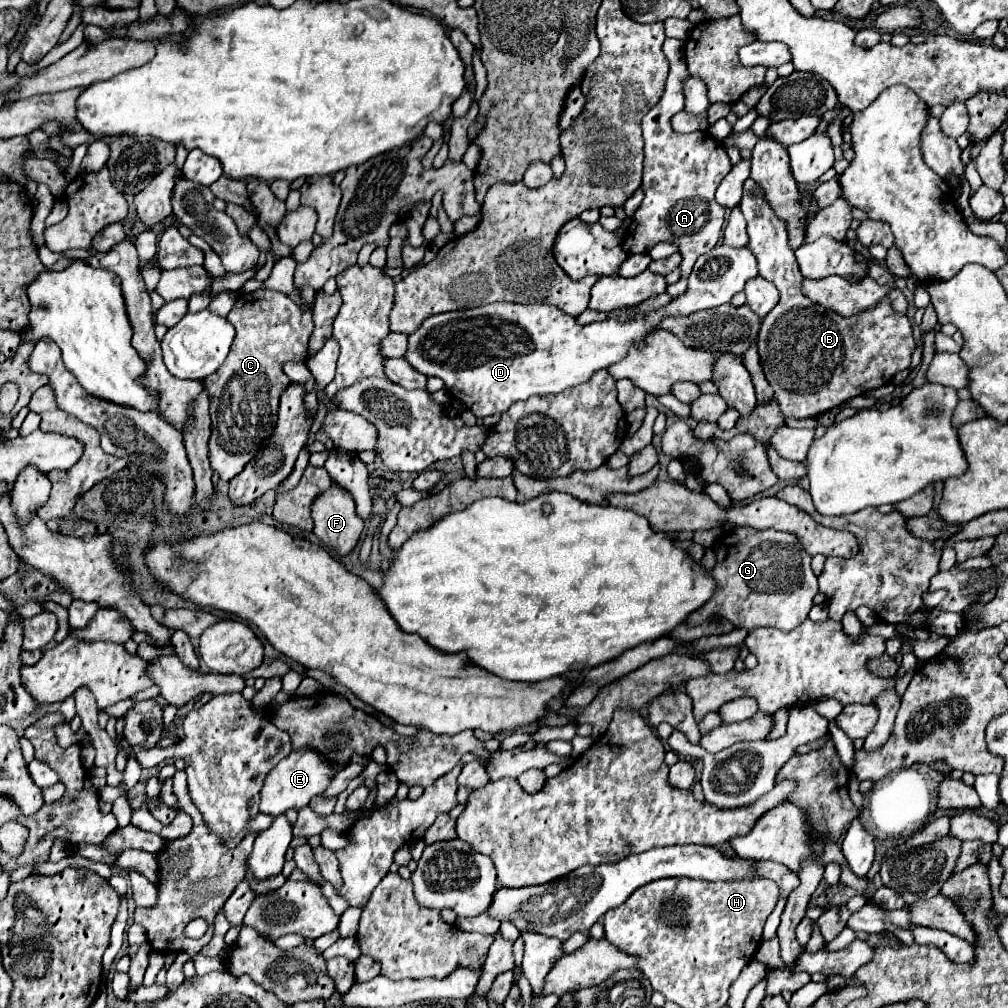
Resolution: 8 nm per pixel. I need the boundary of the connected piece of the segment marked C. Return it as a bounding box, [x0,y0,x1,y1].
[204,287,314,483]

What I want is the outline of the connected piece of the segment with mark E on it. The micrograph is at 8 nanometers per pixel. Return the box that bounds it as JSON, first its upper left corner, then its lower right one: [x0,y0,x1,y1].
[260,749,332,817]

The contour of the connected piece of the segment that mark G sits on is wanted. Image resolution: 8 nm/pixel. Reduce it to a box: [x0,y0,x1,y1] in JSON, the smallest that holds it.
[684,525,818,631]

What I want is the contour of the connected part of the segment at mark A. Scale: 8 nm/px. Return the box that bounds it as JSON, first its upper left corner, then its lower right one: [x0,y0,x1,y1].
[624,39,732,277]

